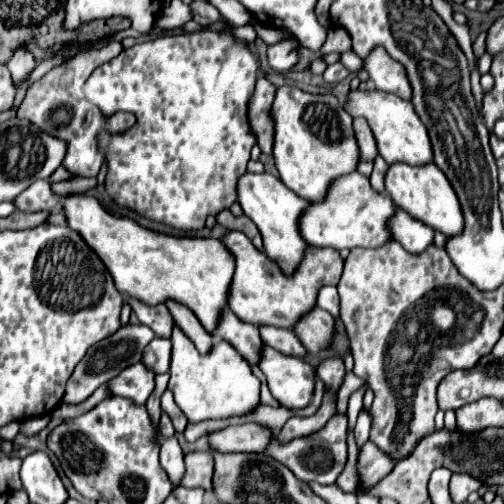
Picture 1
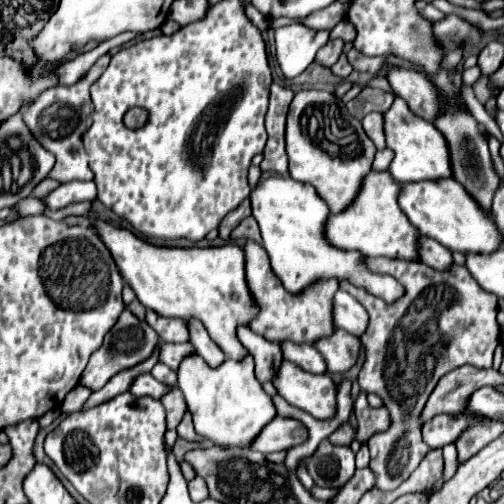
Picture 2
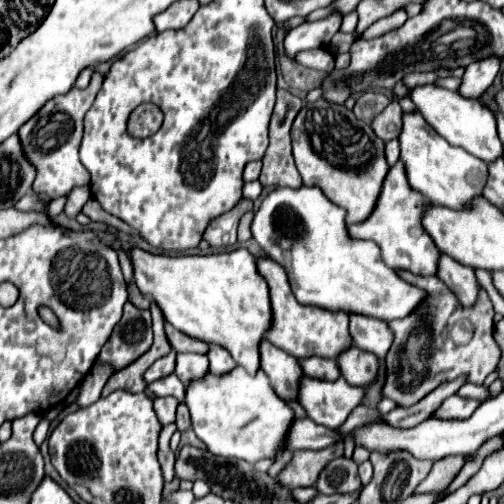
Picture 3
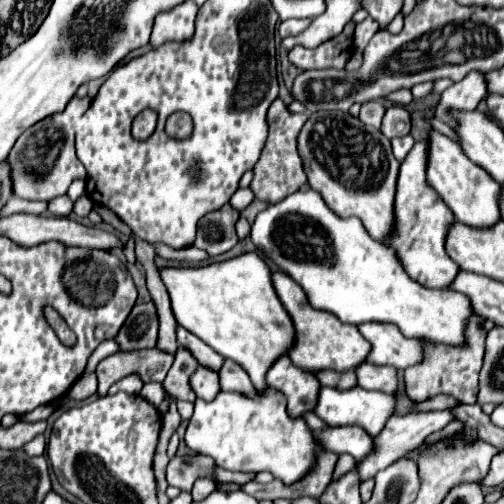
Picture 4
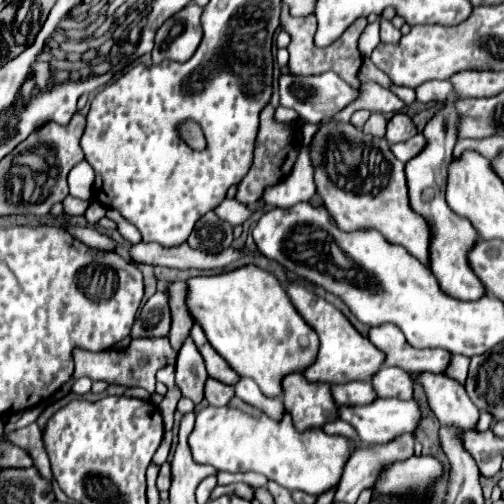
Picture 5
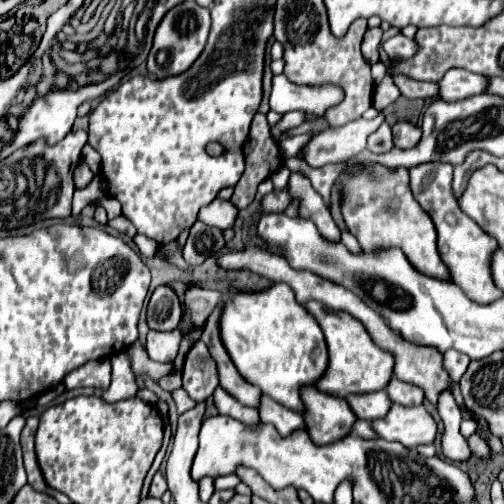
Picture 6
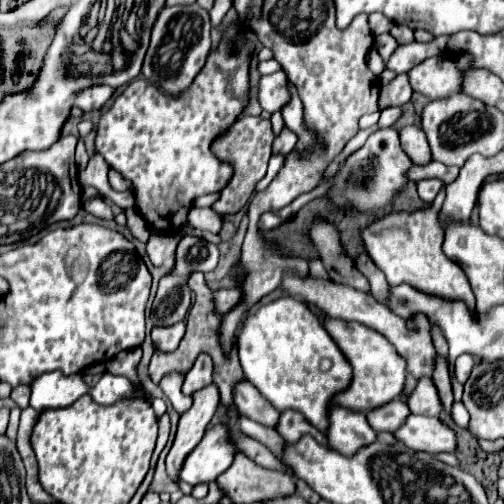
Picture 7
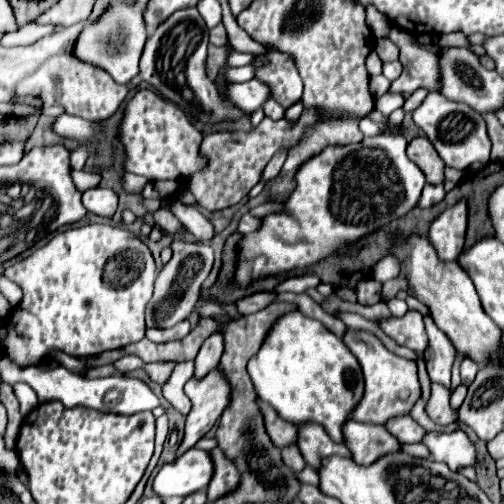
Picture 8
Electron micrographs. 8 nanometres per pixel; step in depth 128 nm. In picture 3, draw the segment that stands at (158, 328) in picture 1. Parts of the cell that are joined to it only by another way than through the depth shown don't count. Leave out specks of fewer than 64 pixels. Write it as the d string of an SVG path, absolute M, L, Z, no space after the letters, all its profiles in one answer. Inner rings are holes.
M166 322L166 336L176 352L194 352L194 354L208 354L208 344L202 340L192 340L192 336L184 336L180 330L172 328L172 324Z

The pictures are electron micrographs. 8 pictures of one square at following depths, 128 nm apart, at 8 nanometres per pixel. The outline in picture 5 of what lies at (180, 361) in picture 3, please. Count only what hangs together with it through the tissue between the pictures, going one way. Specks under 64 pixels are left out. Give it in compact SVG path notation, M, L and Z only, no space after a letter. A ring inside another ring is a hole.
M208 378L204 396L206 396L210 406L224 406L224 404L230 404L230 400L234 398L234 388L226 386L226 384L220 384L218 380Z

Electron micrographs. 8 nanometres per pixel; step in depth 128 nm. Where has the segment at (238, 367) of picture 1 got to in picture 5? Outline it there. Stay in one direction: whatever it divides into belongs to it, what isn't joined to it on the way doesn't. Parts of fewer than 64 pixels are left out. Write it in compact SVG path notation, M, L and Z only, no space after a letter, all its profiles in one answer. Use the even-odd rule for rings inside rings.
M234 398L224 408L202 408L196 414L196 426L188 438L196 464L214 466L218 472L258 472L288 490L302 490L320 496L338 486L342 470L350 456L360 448L346 436L328 436L326 432L298 432L286 412L282 422L274 422L264 412Z

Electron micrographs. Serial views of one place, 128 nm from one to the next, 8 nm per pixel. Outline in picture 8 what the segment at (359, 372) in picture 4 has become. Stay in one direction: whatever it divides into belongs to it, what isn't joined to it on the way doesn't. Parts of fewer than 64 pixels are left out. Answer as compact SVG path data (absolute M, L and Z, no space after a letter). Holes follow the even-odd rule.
M432 384L432 398L426 406L426 414L436 424L454 424L458 420L458 410L450 406L450 394L452 390L442 384Z

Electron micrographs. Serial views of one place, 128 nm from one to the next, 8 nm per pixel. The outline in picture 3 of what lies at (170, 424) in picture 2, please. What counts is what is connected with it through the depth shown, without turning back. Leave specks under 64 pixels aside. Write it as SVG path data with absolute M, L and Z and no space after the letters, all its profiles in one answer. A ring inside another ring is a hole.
M166 396L166 398L156 398L154 400L154 410L158 414L158 420L160 424L170 424L174 422L174 416L176 416L176 406L178 406L178 400L174 396Z

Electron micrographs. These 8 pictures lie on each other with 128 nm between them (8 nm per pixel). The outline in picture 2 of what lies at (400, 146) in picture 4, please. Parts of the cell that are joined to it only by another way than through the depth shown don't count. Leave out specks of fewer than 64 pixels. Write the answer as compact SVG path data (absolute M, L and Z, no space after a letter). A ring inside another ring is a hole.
M390 148L380 150L380 152L376 152L376 158L374 158L372 168L374 168L374 170L388 170L388 166L390 166L392 158L394 158L394 152L392 152Z

